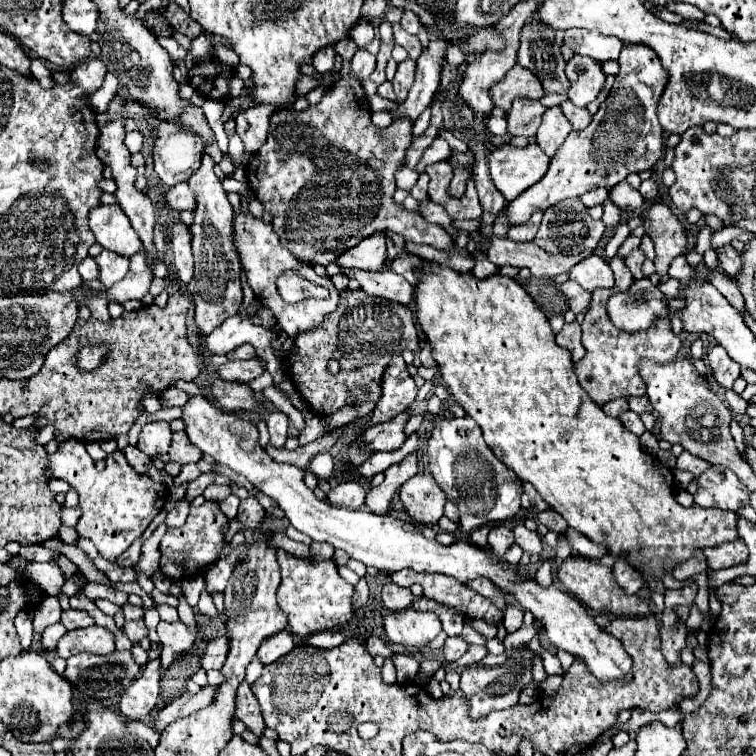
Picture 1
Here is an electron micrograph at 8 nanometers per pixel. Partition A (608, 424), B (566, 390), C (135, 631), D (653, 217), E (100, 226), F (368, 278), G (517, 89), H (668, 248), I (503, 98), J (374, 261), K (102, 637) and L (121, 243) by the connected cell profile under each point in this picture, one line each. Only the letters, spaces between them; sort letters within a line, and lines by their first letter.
A B
C
D H
E L
F
G I
J
K

